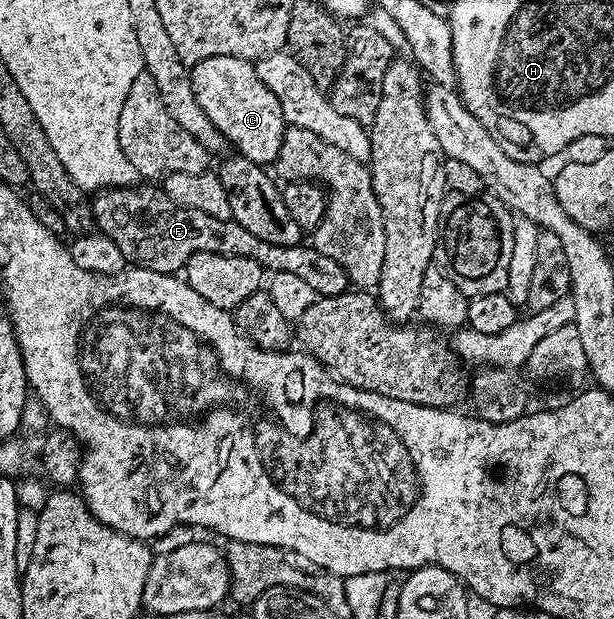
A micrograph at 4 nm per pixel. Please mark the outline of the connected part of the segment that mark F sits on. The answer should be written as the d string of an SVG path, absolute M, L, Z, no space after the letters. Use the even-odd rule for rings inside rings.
M145 185L142 191L138 189L113 189L108 192L105 203L97 203L95 207L95 223L98 228L119 245L126 253L138 251L140 262L148 271L158 271L164 275L180 272L193 255L198 253L219 253L227 257L247 257L254 259L266 272L282 271L295 273L299 281L307 281L318 296L328 297L342 295L350 286L347 273L339 265L339 261L331 261L319 253L311 245L277 245L271 241L263 241L263 237L255 237L243 225L233 218L220 219L211 217L211 213L203 213L199 209L187 209L171 197L157 191L156 186ZM109 207L117 207L122 219L112 219L113 211Z

